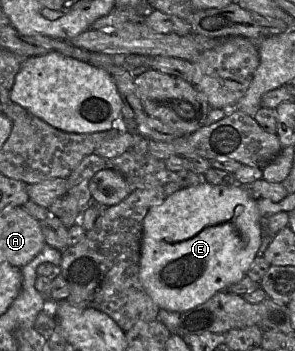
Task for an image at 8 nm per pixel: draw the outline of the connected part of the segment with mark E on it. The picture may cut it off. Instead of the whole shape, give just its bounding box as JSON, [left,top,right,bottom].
[140,181,261,312]

